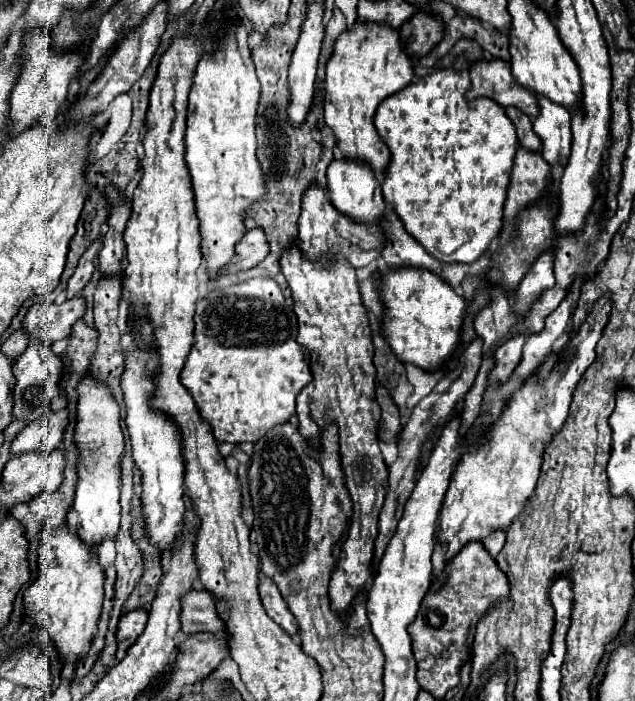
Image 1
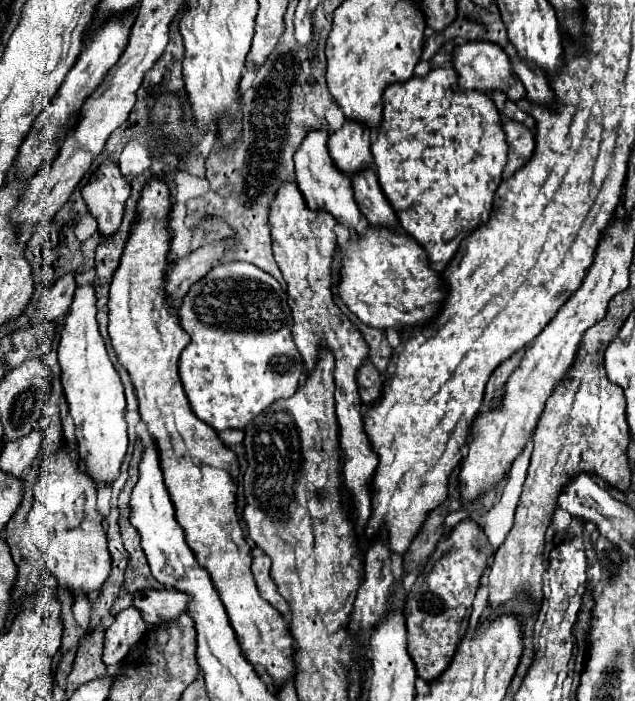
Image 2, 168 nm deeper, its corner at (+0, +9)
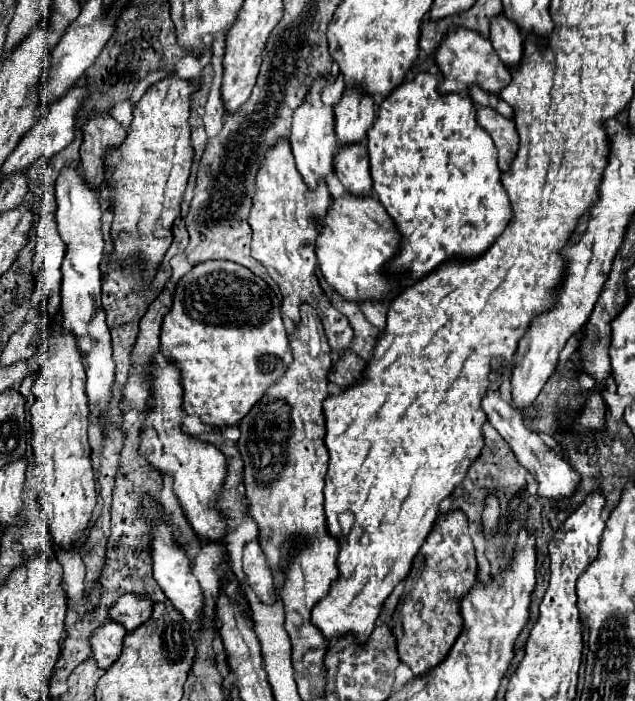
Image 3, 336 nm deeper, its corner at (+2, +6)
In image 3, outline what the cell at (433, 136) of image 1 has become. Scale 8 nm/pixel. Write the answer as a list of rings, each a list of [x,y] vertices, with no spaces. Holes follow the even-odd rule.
[[[419,73],[413,81],[401,83],[379,105],[379,115],[373,127],[367,131],[367,147],[371,159],[373,193],[377,193],[381,205],[393,219],[401,241],[397,255],[385,265],[385,273],[391,277],[421,279],[439,269],[451,259],[471,261],[481,257],[489,245],[497,239],[501,229],[509,223],[509,197],[501,185],[501,171],[497,167],[495,145],[477,121],[475,107],[467,95],[441,93],[441,75]]]

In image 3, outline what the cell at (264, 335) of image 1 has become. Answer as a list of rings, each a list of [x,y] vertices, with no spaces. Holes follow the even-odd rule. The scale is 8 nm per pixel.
[[[203,261],[183,275],[173,291],[173,307],[163,317],[161,353],[181,371],[183,411],[199,415],[207,425],[237,425],[263,397],[265,389],[285,375],[293,361],[281,319],[281,301],[273,289],[249,269],[231,261]]]

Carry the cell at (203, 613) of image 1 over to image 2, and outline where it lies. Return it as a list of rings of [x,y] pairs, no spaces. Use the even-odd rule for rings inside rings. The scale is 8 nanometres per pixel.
[[[163,588],[163,590],[143,590],[143,594],[135,598],[133,606],[141,610],[143,620],[147,624],[157,626],[179,618],[179,614],[187,612],[189,602],[191,596],[187,596],[185,592],[175,588]]]

